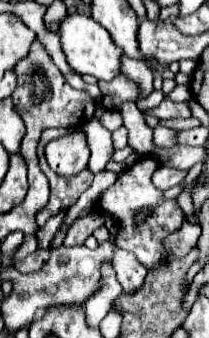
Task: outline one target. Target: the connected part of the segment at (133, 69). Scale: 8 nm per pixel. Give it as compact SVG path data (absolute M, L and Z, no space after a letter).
M123 55L121 58L121 72L140 85L138 101L144 99L153 91L154 75L151 69L146 67L142 61Z

